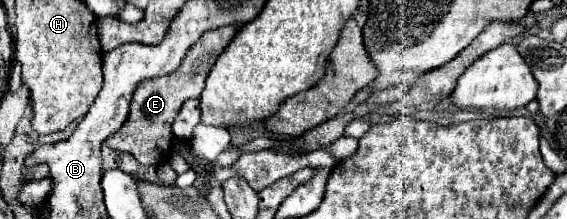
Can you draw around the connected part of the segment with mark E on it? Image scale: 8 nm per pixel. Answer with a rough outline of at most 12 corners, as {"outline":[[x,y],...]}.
{"outline":[[235,26],[209,30],[169,76],[139,84],[105,142],[139,164],[169,154],[171,122],[199,98]]}

